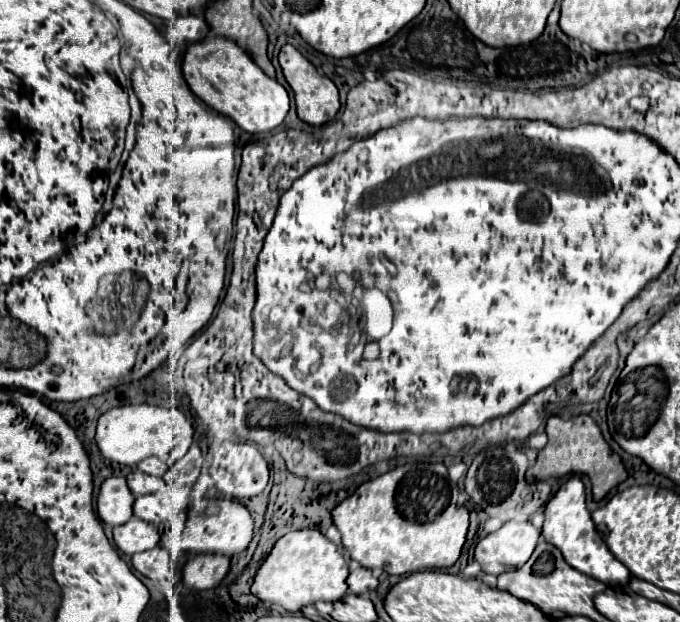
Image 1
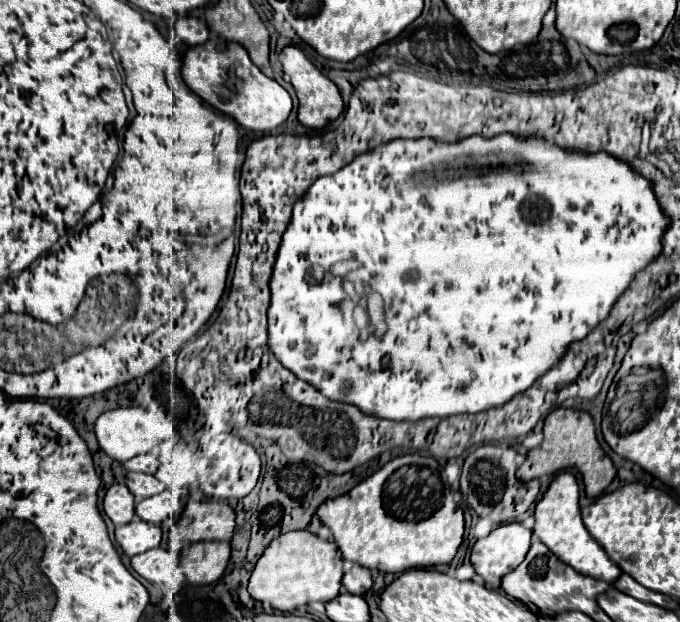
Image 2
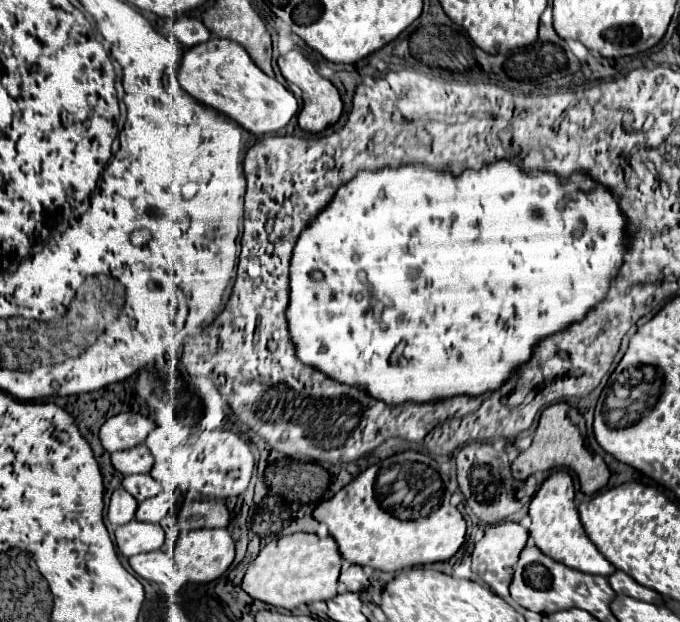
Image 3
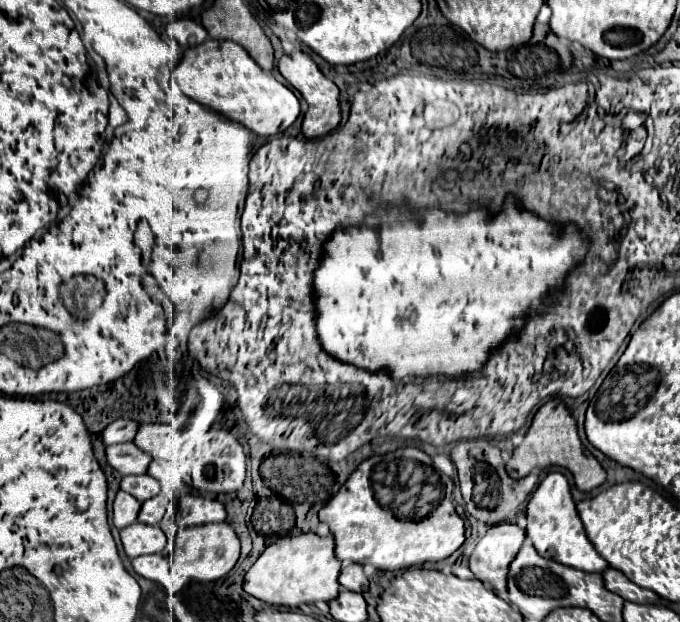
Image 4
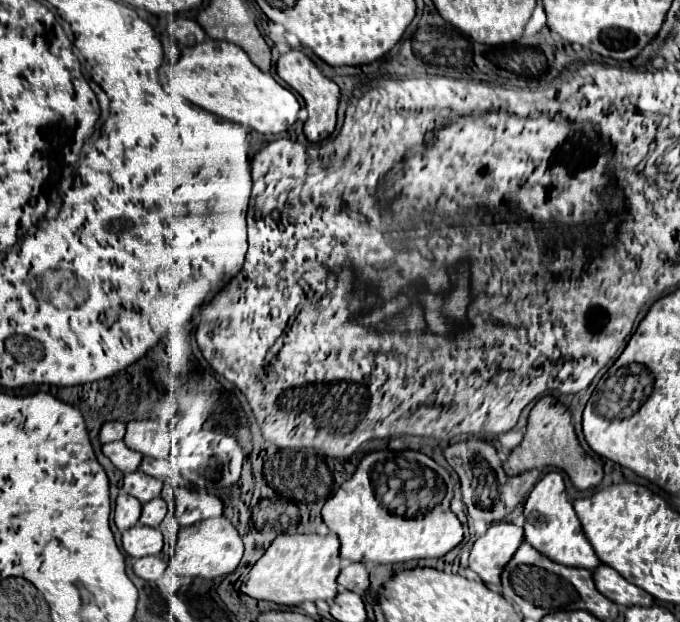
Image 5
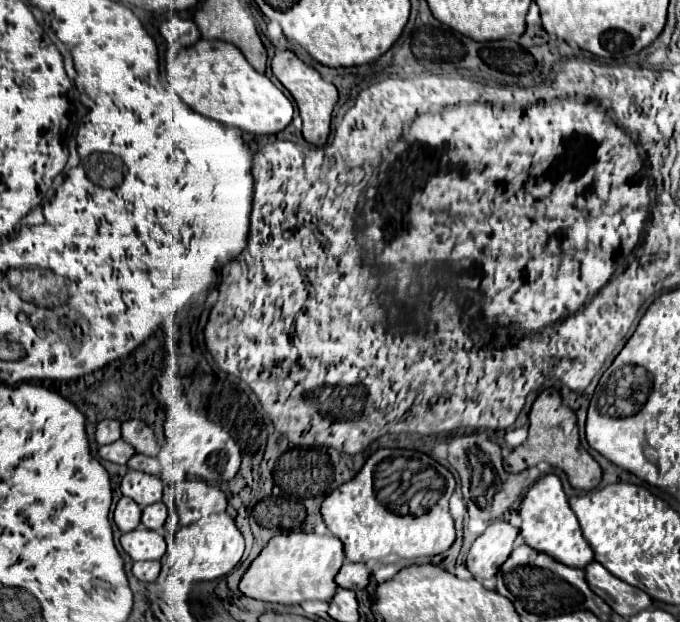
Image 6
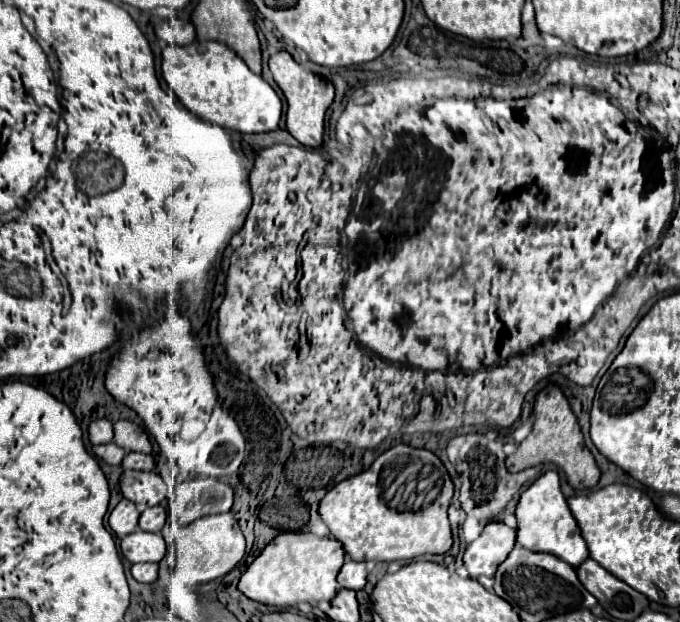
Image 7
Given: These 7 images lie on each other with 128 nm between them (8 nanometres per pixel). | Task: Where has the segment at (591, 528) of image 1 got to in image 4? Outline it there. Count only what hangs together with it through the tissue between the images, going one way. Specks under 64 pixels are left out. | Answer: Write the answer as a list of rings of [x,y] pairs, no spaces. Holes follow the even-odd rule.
[[[550,472],[538,484],[538,488],[534,490],[534,494],[528,502],[526,518],[528,518],[526,534],[532,540],[534,548],[540,552],[540,556],[552,558],[560,564],[572,566],[582,572],[604,572],[604,568],[608,568],[608,562],[594,550],[594,546],[590,544],[586,532],[584,532],[576,504],[570,494],[568,480],[562,472]]]

